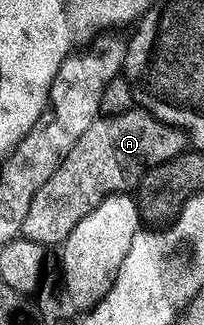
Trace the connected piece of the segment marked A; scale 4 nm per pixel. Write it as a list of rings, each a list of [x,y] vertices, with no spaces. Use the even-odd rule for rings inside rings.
[[[134,108],[122,114],[99,116],[75,140],[75,148],[51,172],[49,179],[35,192],[31,199],[31,208],[23,220],[21,237],[38,242],[46,248],[56,247],[65,241],[65,237],[107,196],[128,194],[136,191],[141,177],[150,166],[171,160],[185,153],[187,139],[185,133],[166,122],[159,122],[155,115],[146,110]]]

